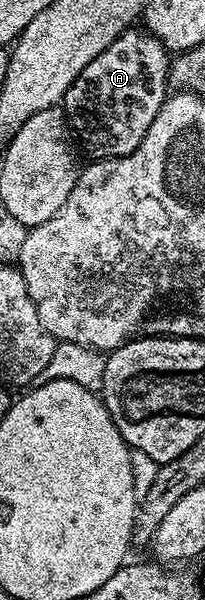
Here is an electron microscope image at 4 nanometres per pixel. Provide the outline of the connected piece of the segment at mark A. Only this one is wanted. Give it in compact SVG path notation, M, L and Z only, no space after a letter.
M141 27L120 33L71 83L63 108L72 136L90 153L90 158L126 157L143 143L147 127L159 115L170 88L171 53L158 37Z

